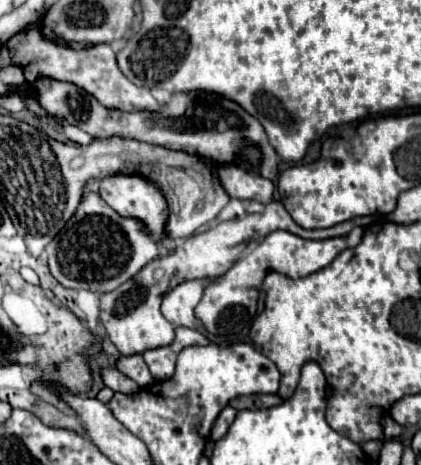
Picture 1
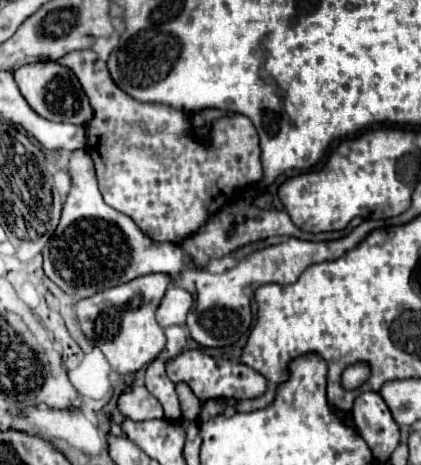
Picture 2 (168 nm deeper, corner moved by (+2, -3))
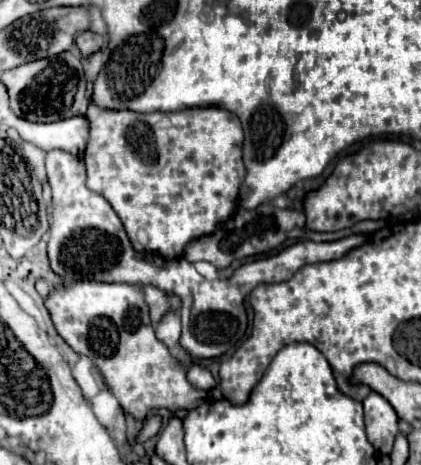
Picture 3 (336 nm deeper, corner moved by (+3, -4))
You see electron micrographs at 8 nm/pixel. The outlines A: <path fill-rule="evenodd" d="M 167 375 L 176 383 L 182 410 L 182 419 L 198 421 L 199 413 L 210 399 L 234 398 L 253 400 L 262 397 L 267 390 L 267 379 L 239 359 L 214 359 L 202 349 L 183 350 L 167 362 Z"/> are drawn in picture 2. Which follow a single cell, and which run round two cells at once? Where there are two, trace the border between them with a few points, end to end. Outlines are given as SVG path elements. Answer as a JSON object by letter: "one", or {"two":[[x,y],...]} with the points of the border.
{"A":{"two":[[176,384],[185,383],[203,404]]}}

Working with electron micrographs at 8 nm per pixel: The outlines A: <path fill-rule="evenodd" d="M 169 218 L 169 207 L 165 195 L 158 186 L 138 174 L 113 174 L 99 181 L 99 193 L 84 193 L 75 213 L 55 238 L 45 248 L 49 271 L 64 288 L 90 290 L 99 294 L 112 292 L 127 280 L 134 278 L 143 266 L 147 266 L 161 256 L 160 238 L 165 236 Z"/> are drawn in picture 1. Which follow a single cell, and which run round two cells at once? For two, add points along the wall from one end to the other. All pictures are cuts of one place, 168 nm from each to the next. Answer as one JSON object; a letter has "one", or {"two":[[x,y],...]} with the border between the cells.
{"A":{"two":[[98,194],[118,213],[137,217],[145,225],[146,230],[158,239]]}}

